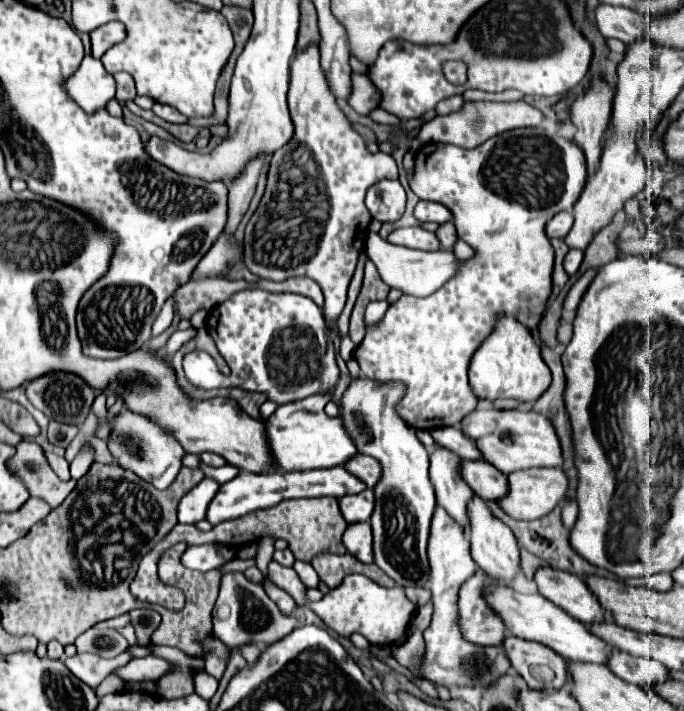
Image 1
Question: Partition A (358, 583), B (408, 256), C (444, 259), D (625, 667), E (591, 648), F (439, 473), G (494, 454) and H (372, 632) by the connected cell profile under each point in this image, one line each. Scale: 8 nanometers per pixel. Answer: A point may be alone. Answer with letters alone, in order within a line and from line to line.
A H
B C
D
E
F
G

